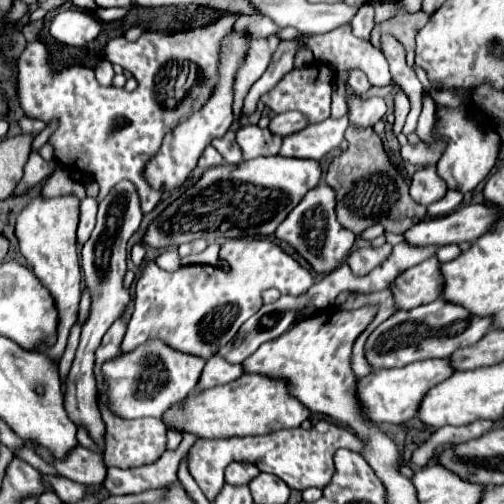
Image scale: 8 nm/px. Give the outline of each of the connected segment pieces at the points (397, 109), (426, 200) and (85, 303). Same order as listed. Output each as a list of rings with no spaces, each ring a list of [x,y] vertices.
[[[396,93],[394,97],[394,115],[396,115],[396,121],[392,125],[392,131],[394,135],[400,135],[402,127],[404,127],[404,119],[410,111],[410,102],[408,97],[404,93]]]
[[[422,165],[410,181],[410,195],[420,205],[430,205],[442,199],[446,189],[446,183],[436,173],[436,165]]]
[[[84,288],[82,291],[82,296],[79,304],[79,314],[78,314],[78,320],[80,321],[81,325],[84,325],[86,319],[88,318],[90,305],[91,305],[90,292],[88,291],[88,289]]]

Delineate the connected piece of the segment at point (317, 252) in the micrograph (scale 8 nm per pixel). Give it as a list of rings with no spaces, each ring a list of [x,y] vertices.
[[[322,181],[320,187],[314,187],[312,191],[308,191],[308,195],[304,195],[302,203],[296,205],[276,229],[276,237],[290,243],[320,275],[334,271],[342,263],[342,259],[346,259],[346,255],[354,245],[354,233],[344,229],[336,221],[334,207],[336,207],[336,193]]]

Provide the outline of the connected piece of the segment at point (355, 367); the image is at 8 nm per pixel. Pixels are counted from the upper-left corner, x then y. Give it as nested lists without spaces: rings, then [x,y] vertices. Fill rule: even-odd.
[[[366,333],[356,337],[356,343],[352,347],[352,371],[356,373],[356,377],[364,377],[372,373],[372,367],[364,359],[364,341],[366,341]]]

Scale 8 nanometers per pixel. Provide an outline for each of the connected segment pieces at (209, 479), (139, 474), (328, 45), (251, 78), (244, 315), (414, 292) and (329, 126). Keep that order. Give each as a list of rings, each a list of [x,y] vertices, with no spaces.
[[[318,421],[310,431],[304,429],[282,429],[262,437],[240,437],[240,439],[200,439],[194,449],[202,449],[202,453],[194,453],[192,475],[198,487],[204,491],[208,501],[212,503],[220,489],[224,487],[224,469],[232,461],[250,461],[260,467],[260,471],[274,473],[288,483],[290,489],[304,491],[308,487],[326,487],[334,475],[334,453],[340,447],[350,451],[364,451],[366,443],[352,433],[348,427],[340,427],[328,421]]]
[[[186,433],[176,451],[166,451],[156,463],[146,467],[138,467],[132,471],[120,471],[118,467],[110,467],[104,487],[112,495],[126,495],[126,493],[142,493],[148,489],[160,489],[174,483],[180,459],[188,453],[188,449],[196,439],[198,439],[196,435]]]
[[[338,27],[336,31],[328,31],[328,35],[314,35],[308,39],[308,45],[314,53],[314,59],[320,63],[326,63],[334,67],[336,71],[346,71],[346,69],[360,69],[366,73],[368,81],[372,85],[392,85],[392,77],[388,71],[388,63],[380,49],[376,49],[370,41],[364,41],[352,33],[352,27]]]
[[[274,33],[270,37],[262,37],[262,39],[254,39],[250,45],[250,51],[244,59],[244,65],[240,67],[238,75],[236,75],[236,83],[234,83],[234,125],[232,131],[238,131],[242,127],[240,123],[240,107],[244,103],[244,97],[248,93],[248,89],[252,87],[254,81],[258,81],[262,77],[262,73],[266,71],[272,53],[276,51],[280,43],[280,37]]]
[[[228,239],[219,254],[234,269],[222,271],[212,265],[195,264],[189,271],[168,273],[154,261],[142,269],[136,281],[132,319],[122,339],[124,353],[136,349],[146,339],[162,339],[172,349],[210,359],[262,307],[260,295],[264,289],[276,287],[282,295],[302,295],[312,285],[310,271],[268,239]]]
[[[432,255],[420,265],[400,273],[400,277],[396,277],[390,287],[396,309],[414,309],[418,305],[438,299],[442,291],[440,287],[444,287],[444,279],[438,267],[440,263]]]
[[[326,119],[318,125],[308,125],[306,129],[284,137],[280,155],[284,157],[302,157],[302,159],[322,159],[328,151],[338,147],[344,139],[348,119]]]

